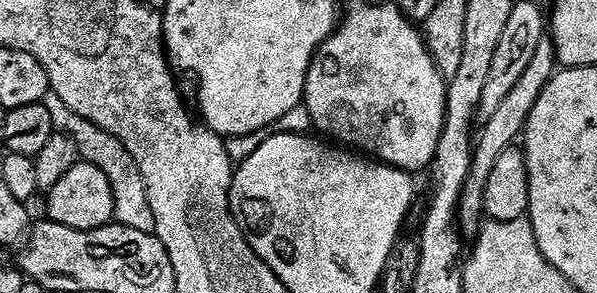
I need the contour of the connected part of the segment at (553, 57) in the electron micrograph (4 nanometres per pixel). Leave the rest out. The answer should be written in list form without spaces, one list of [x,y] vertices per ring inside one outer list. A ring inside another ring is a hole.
[[[552,40],[541,41],[538,49],[535,50],[535,55],[531,58],[531,63],[525,68],[523,76],[519,78],[519,83],[515,83],[515,88],[507,94],[507,99],[503,99],[503,104],[494,111],[491,119],[487,119],[480,126],[475,137],[471,171],[467,175],[467,183],[463,187],[463,195],[457,208],[459,229],[466,238],[476,238],[486,220],[485,192],[487,191],[487,179],[491,175],[492,169],[495,168],[495,159],[499,159],[499,155],[503,151],[518,144],[519,138],[524,134],[525,124],[531,111],[535,111],[535,103],[539,103],[539,95],[543,95],[543,87],[547,87],[547,83],[551,83],[553,74],[558,72],[558,69],[557,52]]]

